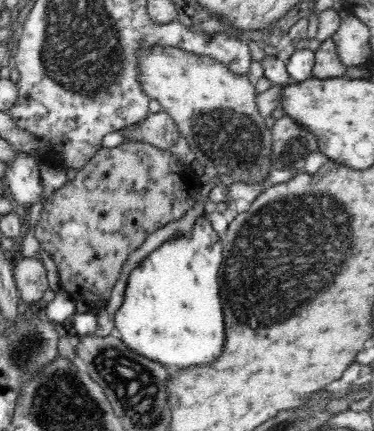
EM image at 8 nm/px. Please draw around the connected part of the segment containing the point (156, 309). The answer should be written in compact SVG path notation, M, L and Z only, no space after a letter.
M200 209L193 227L190 235L179 234L179 239L166 241L130 271L122 305L114 315L115 333L129 349L182 369L214 361L224 345L219 287L221 237Z

